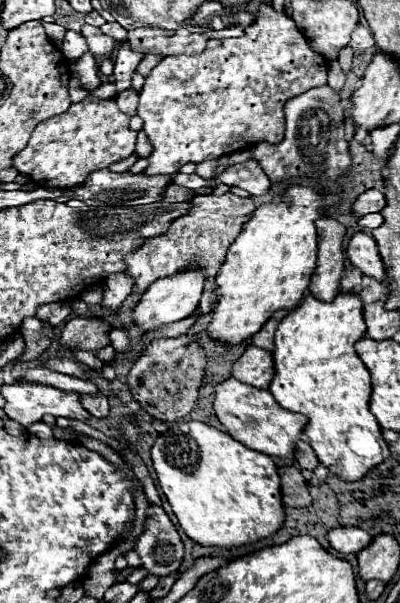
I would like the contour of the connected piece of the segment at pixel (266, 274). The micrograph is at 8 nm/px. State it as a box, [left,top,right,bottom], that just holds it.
[206,184,338,346]

